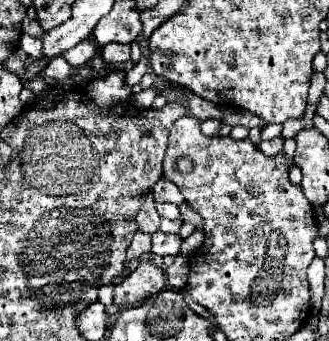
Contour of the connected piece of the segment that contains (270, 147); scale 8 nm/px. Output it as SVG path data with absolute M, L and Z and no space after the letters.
M278 136L269 141L262 141L258 148L260 148L266 156L275 156L283 150L283 144L283 138Z

